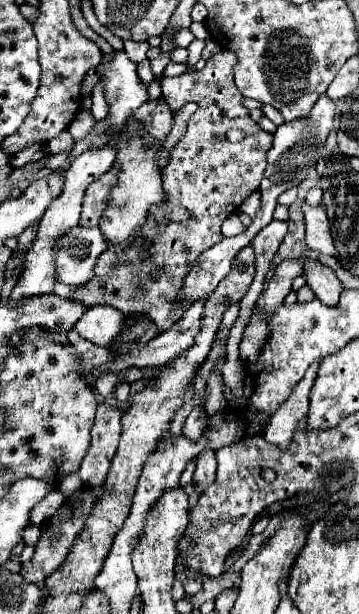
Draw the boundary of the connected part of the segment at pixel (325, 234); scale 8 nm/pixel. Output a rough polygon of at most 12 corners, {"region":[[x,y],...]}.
{"region":[[302,206],[306,244],[336,258],[324,206]]}

